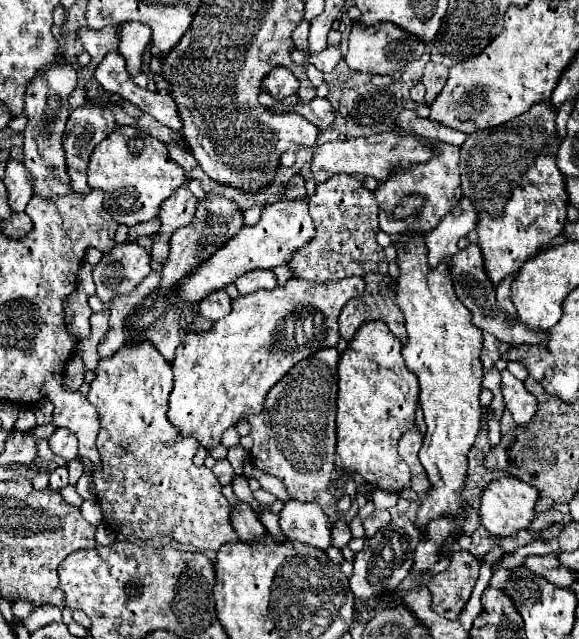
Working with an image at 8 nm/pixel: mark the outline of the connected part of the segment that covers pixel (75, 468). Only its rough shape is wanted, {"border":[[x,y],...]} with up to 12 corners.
{"border":[[77,457],[67,464],[69,484],[75,486],[84,473]]}

